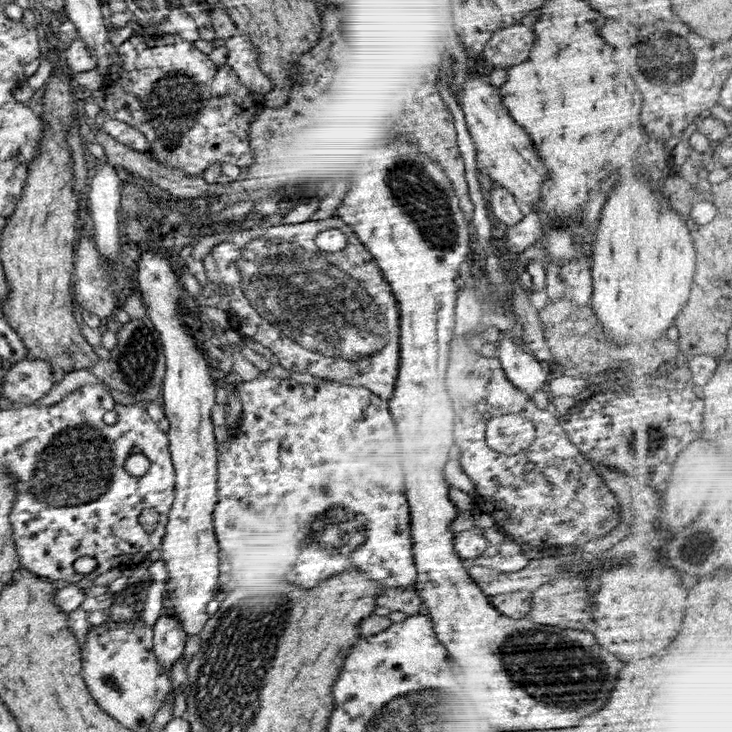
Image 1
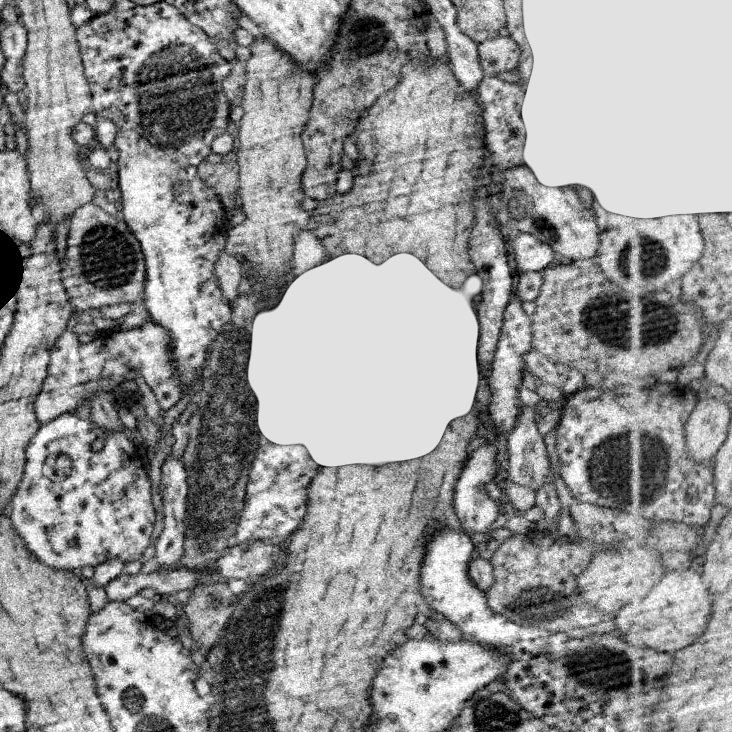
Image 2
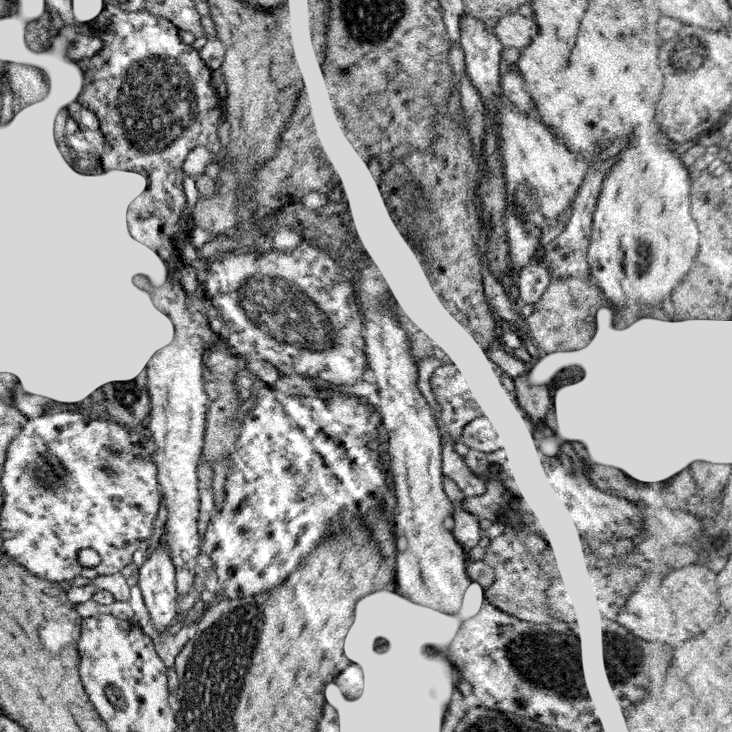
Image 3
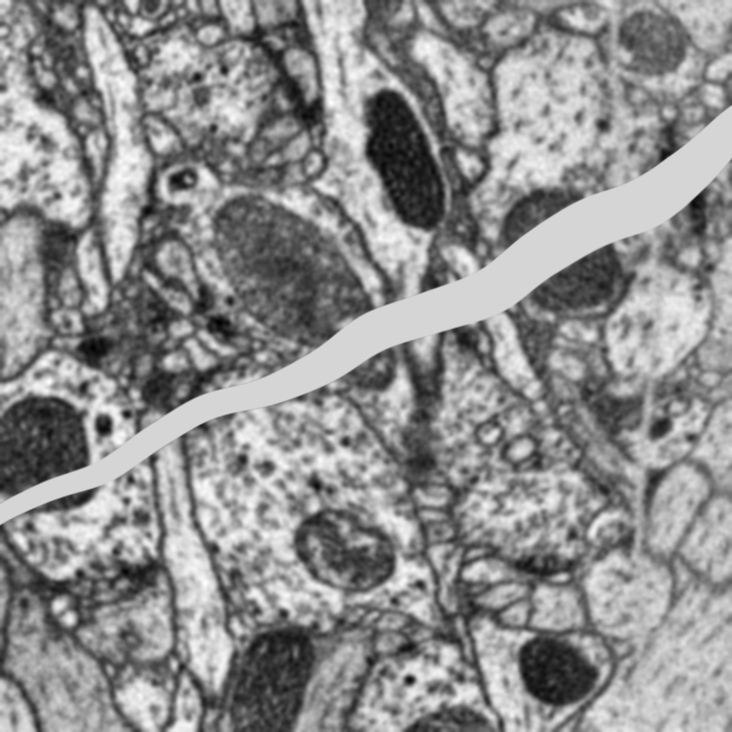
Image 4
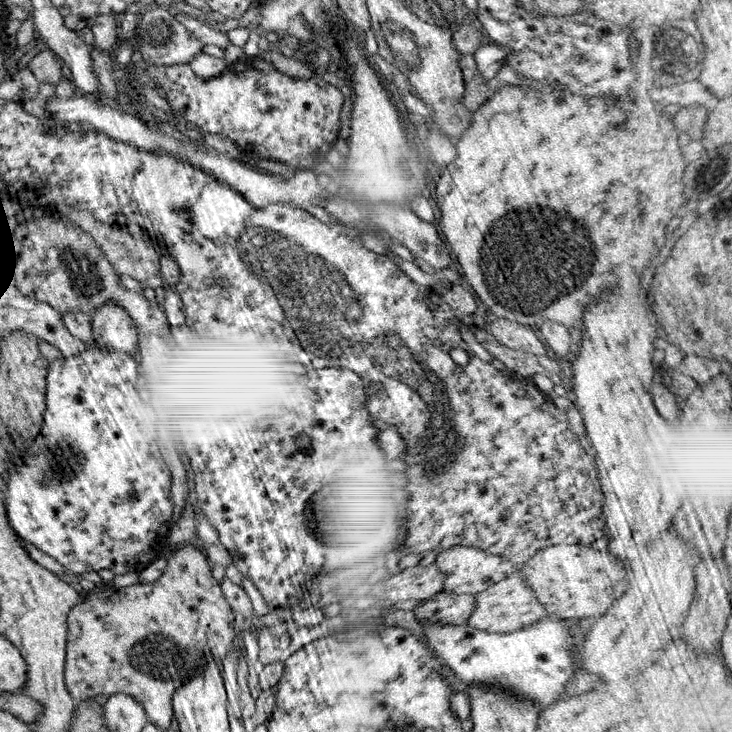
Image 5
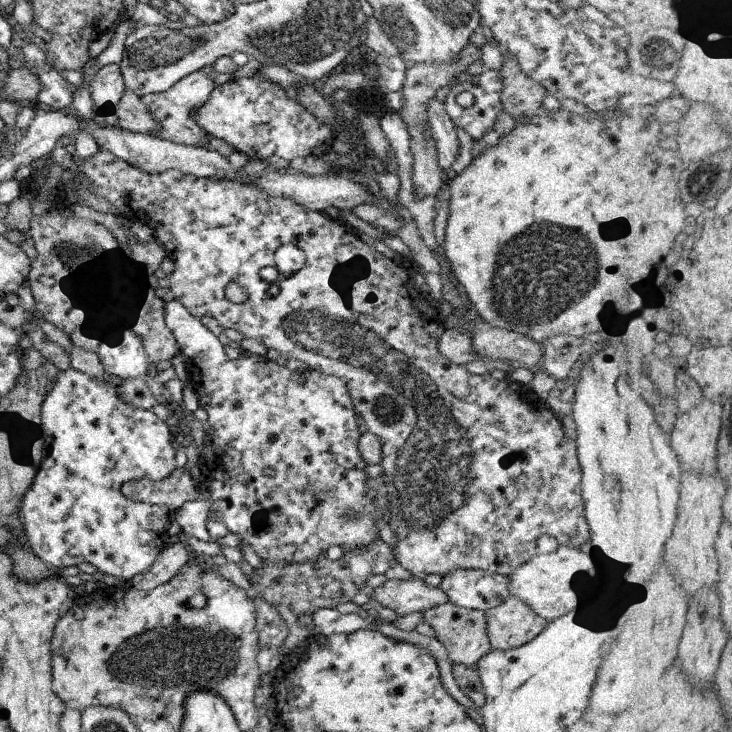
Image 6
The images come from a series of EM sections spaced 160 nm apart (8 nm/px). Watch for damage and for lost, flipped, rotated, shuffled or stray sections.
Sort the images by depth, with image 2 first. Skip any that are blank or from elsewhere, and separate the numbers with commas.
2, 3, 1, 4, 5, 6

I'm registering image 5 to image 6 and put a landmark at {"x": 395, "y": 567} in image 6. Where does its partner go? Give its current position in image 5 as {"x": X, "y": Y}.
{"x": 386, "y": 561}

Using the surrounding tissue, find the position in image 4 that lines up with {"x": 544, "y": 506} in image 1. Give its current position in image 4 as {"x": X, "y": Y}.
{"x": 550, "y": 514}

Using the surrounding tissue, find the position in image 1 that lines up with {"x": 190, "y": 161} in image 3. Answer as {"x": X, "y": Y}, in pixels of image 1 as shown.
{"x": 209, "y": 156}

